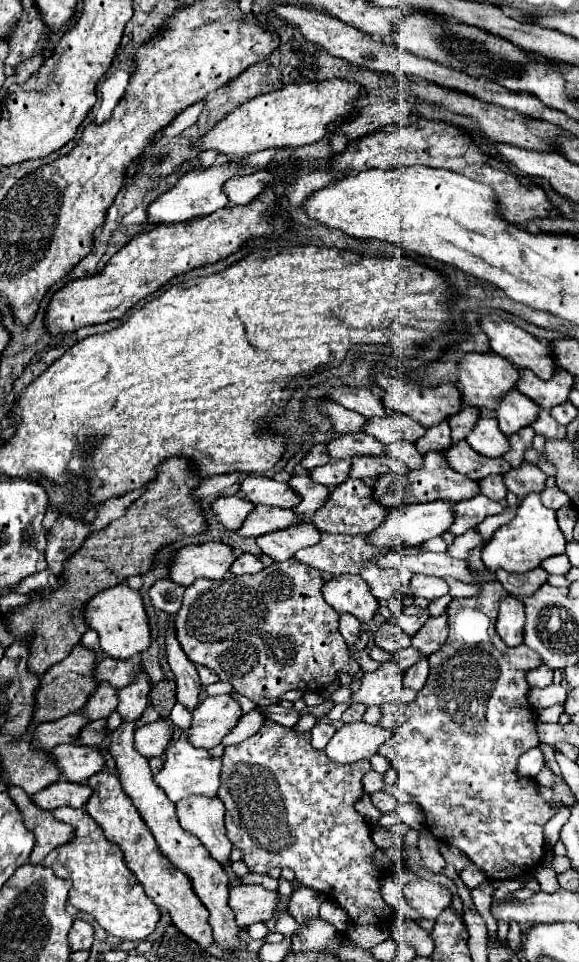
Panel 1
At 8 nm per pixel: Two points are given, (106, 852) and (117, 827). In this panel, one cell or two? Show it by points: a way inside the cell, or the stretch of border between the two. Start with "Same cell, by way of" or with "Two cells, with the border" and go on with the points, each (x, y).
Two cells, with the border (84, 808), (88, 815), (104, 830), (106, 839), (120, 846), (120, 849), (124, 852), (124, 861), (128, 869), (133, 871), (137, 878)

